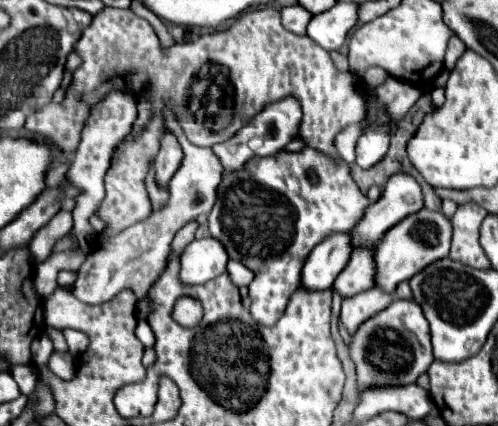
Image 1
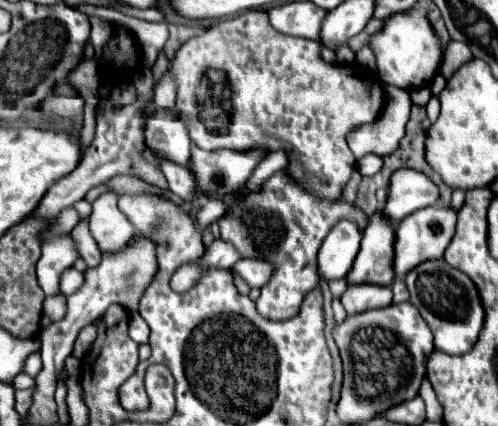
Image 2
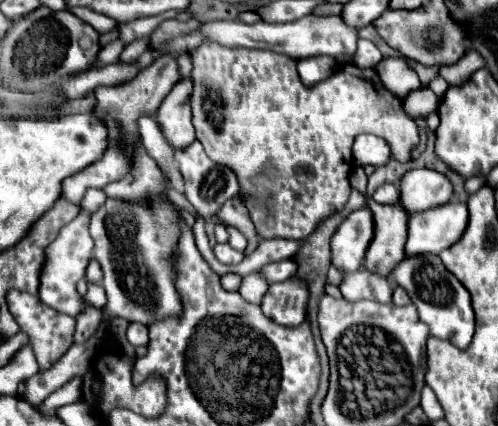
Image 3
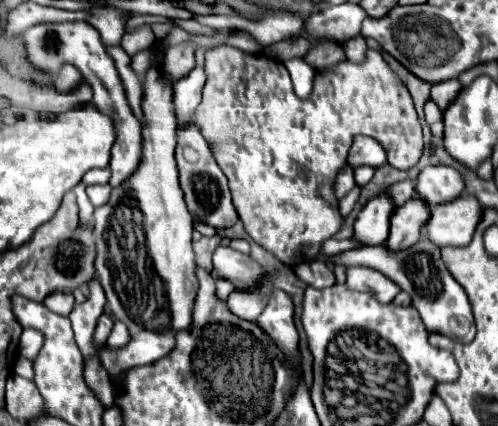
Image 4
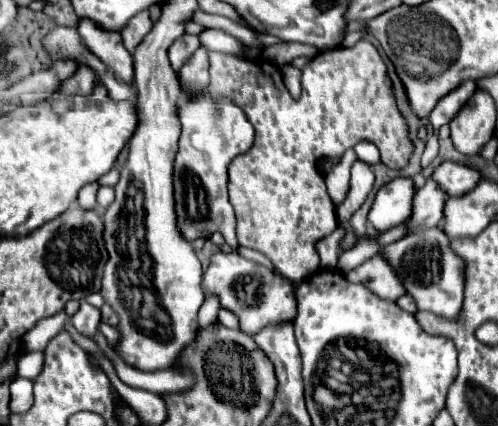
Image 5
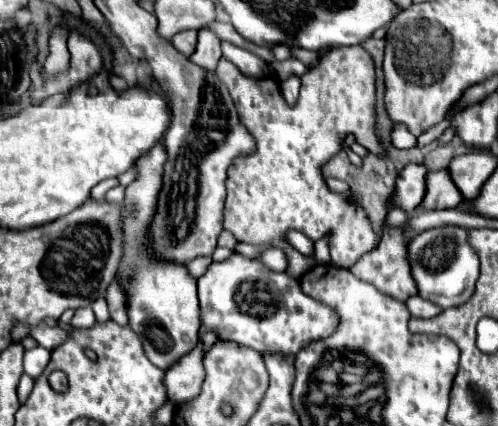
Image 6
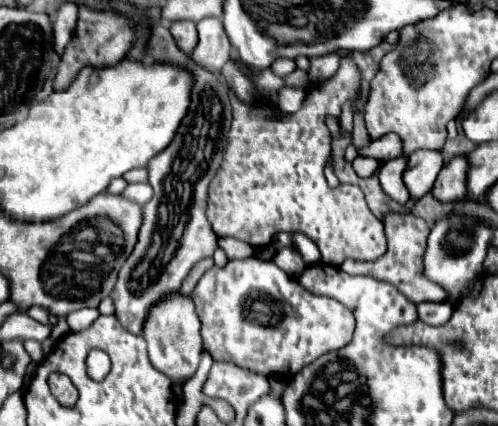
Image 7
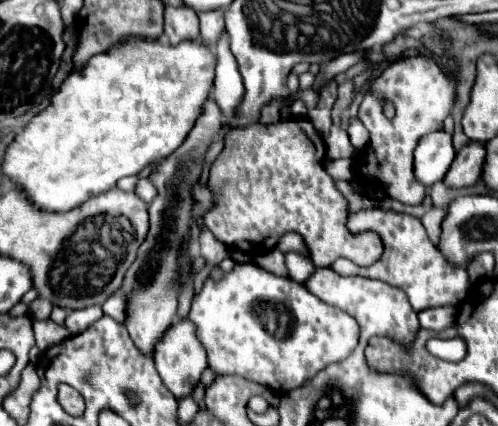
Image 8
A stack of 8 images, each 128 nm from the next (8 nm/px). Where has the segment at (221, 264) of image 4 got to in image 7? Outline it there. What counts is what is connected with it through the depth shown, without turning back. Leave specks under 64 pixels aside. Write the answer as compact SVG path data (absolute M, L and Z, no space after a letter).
M256 256L228 260L224 268L212 266L196 284L192 300L196 304L196 314L202 322L204 348L212 354L212 358L230 360L266 376L274 372L290 378L300 372L300 368L314 362L318 356L346 346L354 332L354 316L348 308L344 308L332 298L316 296L300 288L300 282L296 278L290 278L274 262L260 260Z

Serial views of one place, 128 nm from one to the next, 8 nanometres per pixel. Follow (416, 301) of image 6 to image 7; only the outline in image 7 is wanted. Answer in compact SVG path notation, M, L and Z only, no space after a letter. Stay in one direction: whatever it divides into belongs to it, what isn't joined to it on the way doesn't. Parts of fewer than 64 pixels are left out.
M422 302L416 308L418 308L418 318L432 326L444 324L452 316L452 310L454 310L454 306L448 302Z

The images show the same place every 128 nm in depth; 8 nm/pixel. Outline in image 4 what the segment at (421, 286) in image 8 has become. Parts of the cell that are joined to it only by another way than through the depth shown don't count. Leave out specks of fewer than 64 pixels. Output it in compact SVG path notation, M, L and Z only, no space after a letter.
M364 266L346 270L346 286L356 292L368 292L376 296L376 300L380 300L382 304L392 302L394 296L400 292L400 288L392 284L392 280L388 280L384 274Z

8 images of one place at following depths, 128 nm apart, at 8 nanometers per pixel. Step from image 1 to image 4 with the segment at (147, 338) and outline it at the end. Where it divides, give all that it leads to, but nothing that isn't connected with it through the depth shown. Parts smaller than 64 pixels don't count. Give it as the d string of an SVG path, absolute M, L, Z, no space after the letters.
M116 320L116 324L114 324L114 328L112 328L112 334L110 334L106 346L108 346L108 348L120 348L120 346L128 344L128 340L130 340L130 336L128 336L128 326L126 326L126 324L120 324L120 322Z

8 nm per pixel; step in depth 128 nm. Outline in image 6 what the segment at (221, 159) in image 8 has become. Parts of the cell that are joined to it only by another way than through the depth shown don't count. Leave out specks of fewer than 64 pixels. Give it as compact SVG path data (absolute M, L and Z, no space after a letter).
M360 44L356 46L344 46L344 48L332 48L324 52L312 68L301 76L299 98L294 106L290 106L282 92L278 82L272 76L266 78L252 78L242 74L232 62L226 58L220 58L216 76L224 82L228 88L238 116L244 120L244 126L250 130L250 134L258 142L258 150L252 156L244 156L240 160L234 160L232 166L228 168L228 196L226 196L226 208L224 208L224 228L236 236L238 242L254 244L254 246L270 246L270 248L280 248L288 256L288 276L304 276L316 260L312 256L304 256L298 250L294 250L286 234L290 230L298 230L306 234L310 240L320 240L322 236L330 234L330 260L338 268L352 268L356 260L362 257L362 254L370 252L378 244L376 232L370 228L370 222L362 210L355 194L348 190L346 194L334 194L324 182L322 176L322 166L342 152L342 142L346 140L348 134L356 138L358 144L368 148L370 152L382 152L384 146L376 134L376 68L374 68L374 58L370 52L366 52Z

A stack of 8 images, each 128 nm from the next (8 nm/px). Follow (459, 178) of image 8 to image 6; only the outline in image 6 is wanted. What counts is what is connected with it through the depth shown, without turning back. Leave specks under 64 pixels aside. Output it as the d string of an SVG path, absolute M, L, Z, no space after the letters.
M448 170L432 172L426 180L426 196L422 200L424 210L448 210L458 208L462 204L464 196L456 190L452 184L452 178Z

